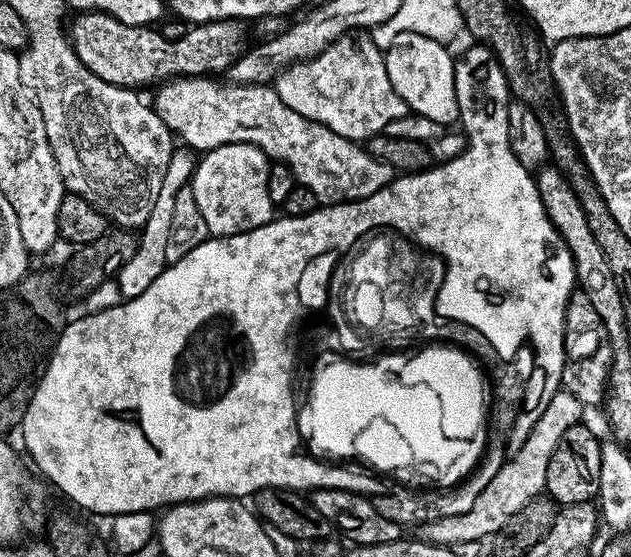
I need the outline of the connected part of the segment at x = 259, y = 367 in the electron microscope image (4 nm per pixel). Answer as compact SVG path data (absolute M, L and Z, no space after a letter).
M485 45L470 46L474 47L468 48L462 56L459 54L454 65L454 84L456 85L456 101L458 102L460 131L466 135L468 144L464 151L454 160L439 162L437 165L431 166L428 171L399 174L388 186L380 189L378 193L372 193L372 197L364 197L363 199L357 199L351 203L322 205L319 206L317 210L304 216L286 215L285 217L275 217L262 227L245 231L239 235L209 237L204 240L202 244L196 245L196 249L192 249L192 253L188 253L184 257L180 257L180 261L166 266L160 273L160 277L156 277L156 281L152 281L152 285L148 285L148 289L144 289L144 293L140 297L120 302L112 309L83 314L83 319L78 319L75 323L67 322L65 326L63 326L62 336L58 338L58 343L54 347L54 353L50 356L50 364L46 367L46 371L38 381L38 386L34 389L34 395L30 398L30 404L20 424L20 432L22 431L22 439L26 442L27 453L34 458L35 465L42 470L43 477L46 478L52 486L59 487L59 489L75 503L75 505L73 504L75 508L83 507L84 510L91 511L94 515L115 517L120 514L140 513L141 511L154 513L159 509L165 509L175 503L189 503L195 499L213 499L215 497L240 499L244 494L257 495L258 492L264 490L265 487L289 487L291 491L313 493L317 491L319 487L335 486L336 479L330 476L329 465L331 466L331 464L326 461L319 461L313 454L307 453L304 450L304 440L302 436L298 434L299 408L296 406L296 403L294 407L294 371L313 373L320 370L324 365L338 367L338 363L342 363L342 367L378 367L378 363L386 363L386 359L414 359L414 355L422 355L422 351L454 351L454 355L458 355L461 351L465 350L466 363L470 363L470 367L474 367L483 373L489 373L489 371L498 371L501 369L502 343L511 343L514 347L530 347L531 355L526 359L526 371L530 374L530 379L528 378L530 386L528 391L529 398L539 399L539 404L542 405L546 404L548 401L552 401L554 394L562 387L562 370L566 364L566 346L564 345L566 304L570 302L570 296L573 295L576 290L574 258L568 249L568 245L564 245L560 233L552 225L552 221L540 201L540 193L538 192L538 184L535 176L516 159L516 154L512 153L512 149L509 147L508 113L512 96L510 93L510 85L506 81L504 69L500 65L500 61L494 55L494 51L491 47Z

